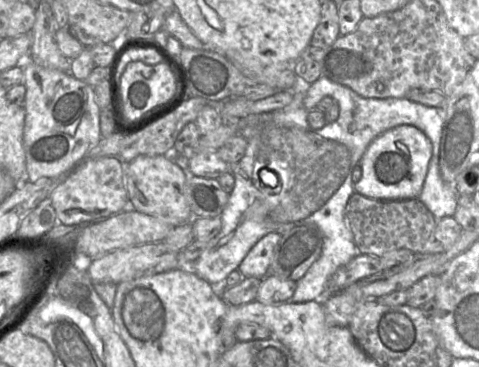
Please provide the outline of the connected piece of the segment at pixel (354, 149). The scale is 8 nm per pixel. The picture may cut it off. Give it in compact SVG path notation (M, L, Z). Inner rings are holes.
M321 75L312 84L305 86L306 93L303 107L287 112L275 110L268 113L249 115L244 119L225 120L223 124L239 125L239 135L247 140L248 146L243 158L236 164L231 165L231 173L234 176L235 184L221 214L222 225L219 234L207 243L206 249L196 261L181 266L180 270L193 273L213 286L220 286L232 271L238 269L248 252L266 234L276 232L283 235L297 226L315 224L323 234L322 252L305 276L296 282L296 289L290 302L322 302L323 297L335 294L328 291L331 276L341 266L360 254L345 215L347 202L355 193L352 171L356 166L360 166L363 154L375 138L399 125L417 127L424 132L432 143L432 157L422 191L417 199L425 205L437 220L452 217L455 214L457 191L453 185L442 179L439 169L439 146L446 116L444 107L430 107L407 98L364 98L349 87L333 82L324 75ZM326 96L337 102L339 116L336 121L326 123L323 128L318 130L313 130L308 124L308 112L313 110L318 102Z

